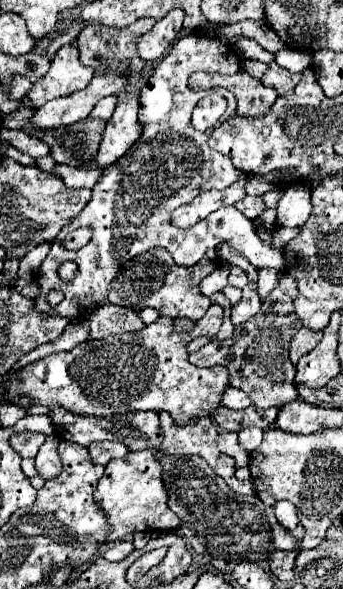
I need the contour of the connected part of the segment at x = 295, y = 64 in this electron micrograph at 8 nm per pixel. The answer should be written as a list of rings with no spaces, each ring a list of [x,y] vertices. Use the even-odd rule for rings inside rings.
[[[281,49],[275,53],[275,61],[281,67],[287,67],[289,71],[297,73],[305,67],[311,67],[311,55],[309,53],[301,53],[301,51],[293,51],[293,49]]]

